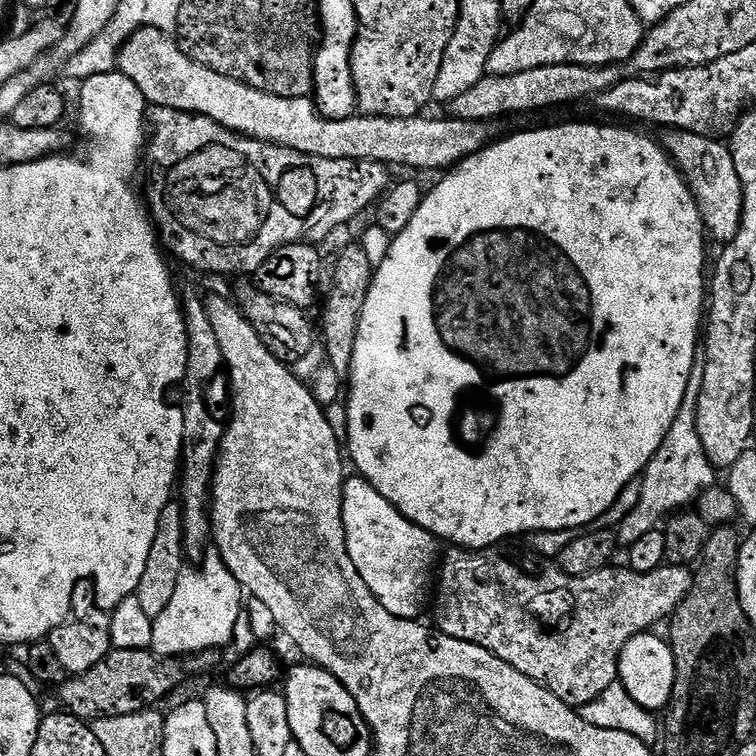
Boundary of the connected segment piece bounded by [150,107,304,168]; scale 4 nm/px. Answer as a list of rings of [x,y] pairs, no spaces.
[[[153,107],[150,112],[150,139],[154,141],[154,158],[168,158],[168,150],[196,150],[210,142],[220,142],[222,148],[234,150],[240,156],[244,156],[246,160],[254,160],[254,164],[258,164],[261,168],[268,164],[283,167],[288,167],[288,164],[304,164],[304,154],[301,152],[277,147],[264,140],[254,140],[242,136],[238,132],[220,127],[218,122],[214,122],[210,118],[197,116],[194,112],[179,112],[169,108]]]

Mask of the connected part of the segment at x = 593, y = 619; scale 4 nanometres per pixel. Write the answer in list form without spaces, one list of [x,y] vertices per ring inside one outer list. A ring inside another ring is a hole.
[[[452,550],[452,553],[445,560],[443,557],[442,567],[438,572],[438,587],[434,592],[434,604],[436,600],[435,627],[450,638],[474,642],[478,646],[490,650],[498,658],[502,658],[502,662],[514,666],[514,670],[526,674],[526,678],[530,678],[535,684],[541,684],[546,690],[554,693],[559,700],[573,706],[583,706],[594,702],[610,685],[617,683],[618,662],[622,646],[626,646],[626,642],[630,642],[630,638],[655,629],[654,626],[659,620],[667,621],[671,618],[676,613],[676,608],[686,598],[688,591],[692,589],[694,579],[693,573],[682,564],[668,564],[653,572],[634,572],[627,566],[621,566],[621,568],[609,566],[598,570],[598,574],[568,576],[559,566],[542,568],[543,566],[533,566],[527,562],[519,564],[514,557],[507,556],[506,553],[500,551],[504,550]],[[572,588],[584,588],[584,604],[579,604],[576,601],[576,592]]]

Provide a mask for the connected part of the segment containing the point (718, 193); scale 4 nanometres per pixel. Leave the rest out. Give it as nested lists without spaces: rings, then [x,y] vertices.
[[[672,130],[663,137],[664,151],[672,158],[672,163],[680,170],[684,183],[696,200],[700,217],[707,235],[723,246],[738,234],[744,213],[744,191],[734,170],[732,149],[727,143],[711,136],[699,136],[693,132]]]

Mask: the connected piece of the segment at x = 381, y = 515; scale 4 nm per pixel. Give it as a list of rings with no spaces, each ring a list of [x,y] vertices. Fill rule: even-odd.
[[[352,474],[345,479],[344,493],[342,494],[342,522],[346,530],[346,546],[350,550],[350,562],[362,574],[362,582],[370,586],[370,590],[380,599],[380,604],[390,610],[400,620],[415,620],[421,614],[424,603],[429,603],[430,593],[434,588],[434,577],[438,572],[438,556],[436,560],[436,537],[410,522],[399,510],[393,506],[374,486],[363,476]]]

